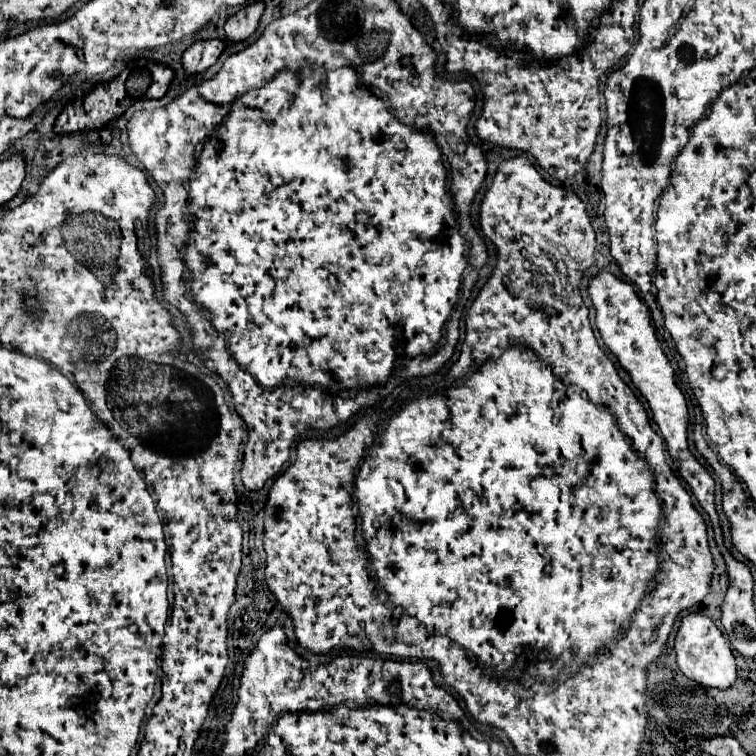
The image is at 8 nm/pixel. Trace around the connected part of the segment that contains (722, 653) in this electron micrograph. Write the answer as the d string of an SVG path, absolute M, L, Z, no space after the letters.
M688 615L684 617L678 635L676 635L676 661L678 669L692 681L704 687L714 687L714 689L730 689L736 681L736 663L730 645L726 643L722 631L714 625L710 617L704 615Z

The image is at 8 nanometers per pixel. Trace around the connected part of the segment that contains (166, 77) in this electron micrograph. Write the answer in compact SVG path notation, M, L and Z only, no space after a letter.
M154 65L154 71L150 75L152 75L152 83L146 91L146 97L148 99L160 99L168 91L168 85L172 81L172 71L168 67Z

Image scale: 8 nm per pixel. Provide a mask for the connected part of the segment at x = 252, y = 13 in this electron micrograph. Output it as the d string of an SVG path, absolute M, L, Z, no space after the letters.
M254 1L254 3L244 5L242 9L238 9L234 15L230 15L224 25L226 43L240 43L240 41L248 39L256 31L262 11L264 11L264 3Z

